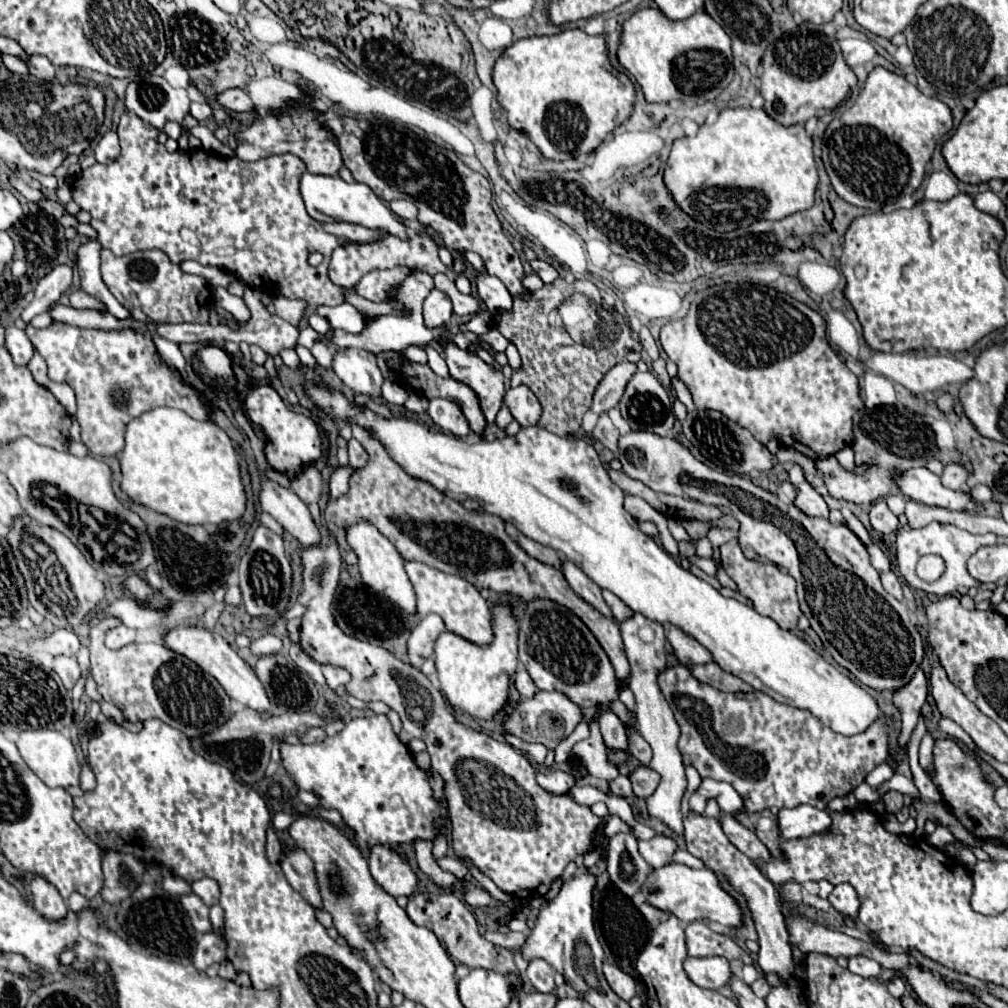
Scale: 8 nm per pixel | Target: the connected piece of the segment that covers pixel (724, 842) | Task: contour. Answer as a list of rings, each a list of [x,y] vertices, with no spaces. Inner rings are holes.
[[[689,812],[689,816],[683,818],[683,826],[685,826],[685,842],[687,842],[687,850],[701,858],[705,862],[707,868],[711,868],[717,874],[725,874],[731,884],[745,894],[749,910],[753,914],[757,932],[759,932],[759,956],[757,956],[757,964],[765,974],[777,974],[781,984],[787,984],[793,974],[795,974],[795,966],[793,966],[793,954],[791,954],[791,944],[789,944],[789,934],[787,934],[787,926],[785,926],[785,916],[781,912],[779,900],[777,900],[777,892],[775,886],[771,884],[769,878],[765,878],[751,862],[751,858],[743,856],[743,852],[739,852],[723,834],[721,824],[717,822],[717,818],[707,818],[695,812]]]

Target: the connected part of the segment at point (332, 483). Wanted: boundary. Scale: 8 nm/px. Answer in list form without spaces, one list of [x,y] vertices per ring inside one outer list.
[[[341,466],[329,480],[329,502],[341,498],[349,490],[349,474],[353,472],[351,466]]]

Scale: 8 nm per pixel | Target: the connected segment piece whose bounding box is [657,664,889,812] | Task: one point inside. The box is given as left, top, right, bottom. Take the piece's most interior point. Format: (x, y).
(776, 756)

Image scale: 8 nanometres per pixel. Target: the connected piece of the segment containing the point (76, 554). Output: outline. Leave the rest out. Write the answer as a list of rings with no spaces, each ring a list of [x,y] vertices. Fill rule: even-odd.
[[[19,516],[19,518],[15,518],[13,520],[13,526],[9,528],[9,534],[7,534],[7,540],[9,540],[9,544],[11,544],[11,548],[13,548],[13,554],[15,554],[15,558],[17,558],[17,564],[19,564],[19,570],[21,570],[21,574],[23,574],[23,578],[25,578],[25,584],[27,584],[27,592],[29,592],[29,602],[31,602],[31,606],[37,610],[37,612],[47,612],[47,608],[41,604],[41,600],[35,596],[35,592],[33,592],[33,578],[31,578],[31,570],[27,568],[27,564],[23,562],[23,554],[21,554],[21,550],[19,550],[19,542],[21,542],[21,538],[23,538],[23,532],[29,532],[29,534],[33,534],[33,536],[37,536],[37,538],[41,538],[43,542],[47,542],[51,548],[53,548],[53,552],[59,556],[59,562],[63,564],[63,570],[67,572],[67,578],[69,578],[69,584],[71,584],[71,592],[75,594],[75,598],[77,598],[77,604],[99,604],[101,600],[103,600],[103,594],[105,594],[105,586],[103,586],[103,582],[101,580],[97,580],[97,574],[95,574],[95,568],[85,560],[85,556],[81,554],[81,550],[65,536],[65,534],[61,534],[59,530],[55,530],[55,528],[51,528],[51,526],[45,526],[45,524],[39,524],[37,520],[33,520],[31,516]]]

